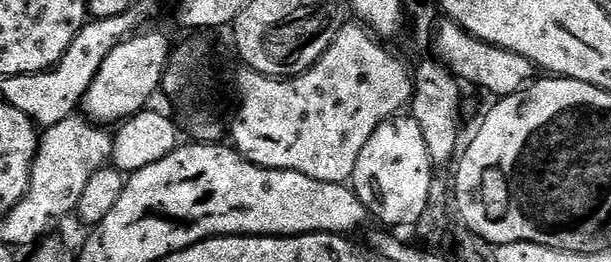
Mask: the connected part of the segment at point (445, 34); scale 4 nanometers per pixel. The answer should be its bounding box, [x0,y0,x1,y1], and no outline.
[433,18,537,98]

